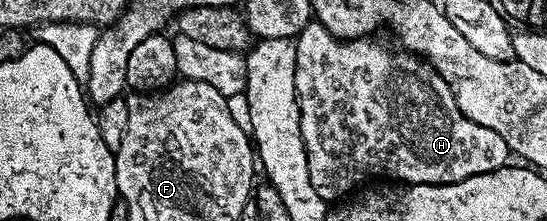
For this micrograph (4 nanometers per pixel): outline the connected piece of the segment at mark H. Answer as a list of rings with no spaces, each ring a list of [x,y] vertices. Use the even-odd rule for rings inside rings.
[[[314,20],[294,39],[295,99],[299,101],[299,123],[301,124],[303,147],[307,153],[307,163],[309,164],[309,180],[313,180],[313,188],[317,188],[317,196],[321,196],[323,201],[328,204],[334,203],[336,200],[350,195],[360,184],[366,183],[368,181],[366,178],[370,174],[388,174],[391,177],[388,179],[398,180],[400,183],[413,186],[417,184],[447,186],[450,182],[460,182],[469,176],[493,172],[494,170],[499,170],[502,166],[508,165],[509,151],[505,140],[501,136],[497,136],[497,132],[493,128],[485,128],[481,124],[469,120],[463,114],[463,108],[456,100],[455,93],[451,91],[447,81],[435,71],[434,66],[427,59],[420,58],[418,54],[412,54],[402,48],[390,50],[389,47],[382,46],[379,42],[371,41],[375,40],[370,37],[340,40],[340,38],[330,34],[323,25]]]

